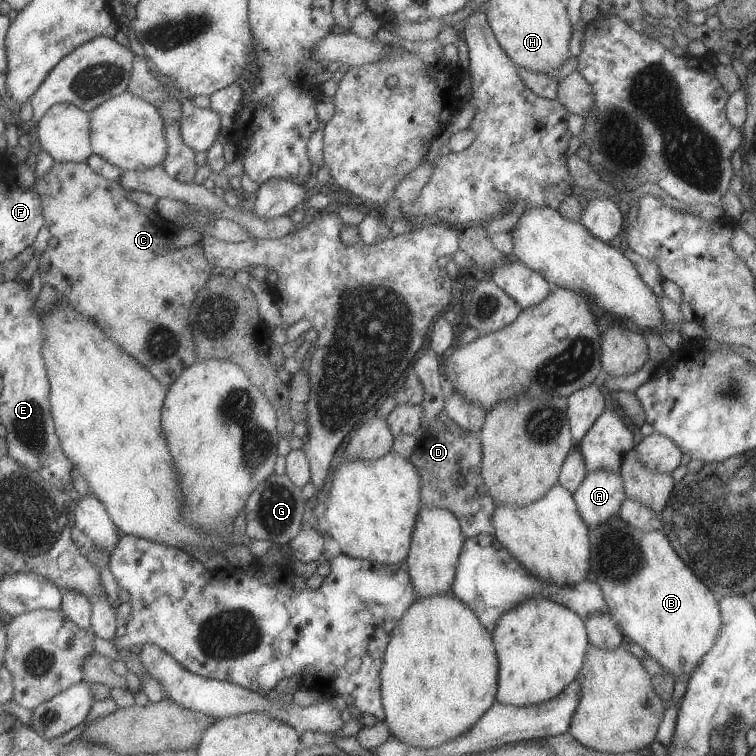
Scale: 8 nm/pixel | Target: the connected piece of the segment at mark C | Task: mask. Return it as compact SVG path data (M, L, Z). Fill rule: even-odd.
M54 162L46 176L36 178L34 188L41 199L45 225L58 239L56 248L47 247L36 256L42 282L65 297L75 312L92 318L107 338L148 368L164 388L170 388L186 368L198 361L189 311L213 269L205 258L202 242L175 248L176 225L162 219L155 209L142 208L129 200L120 183L99 176L87 163Z

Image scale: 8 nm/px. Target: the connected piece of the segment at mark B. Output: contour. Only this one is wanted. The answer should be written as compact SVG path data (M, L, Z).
M619 515L589 530L591 570L597 575L596 583L600 586L614 623L627 641L644 649L675 680L678 676L689 680L702 658L714 647L722 627L716 594L704 586L692 568L682 561L662 532L639 530Z

